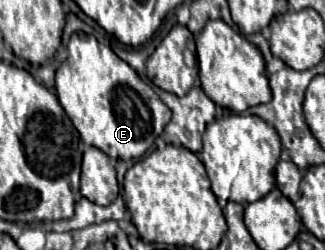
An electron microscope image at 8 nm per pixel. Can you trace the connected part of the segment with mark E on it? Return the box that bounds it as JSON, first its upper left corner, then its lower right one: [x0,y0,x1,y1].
[56,33,172,161]

